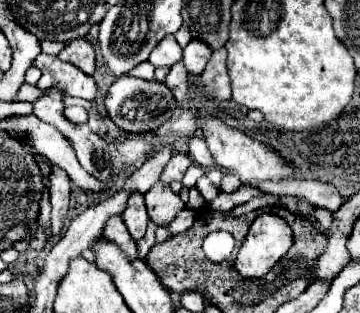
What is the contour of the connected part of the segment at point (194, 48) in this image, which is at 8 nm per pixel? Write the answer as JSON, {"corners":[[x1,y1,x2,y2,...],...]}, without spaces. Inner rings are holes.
{"corners":[[192,39,184,47,184,65,188,67,188,73,192,73,192,75,202,73,210,55,212,55,210,47,204,47,204,43,200,43,200,39]]}

